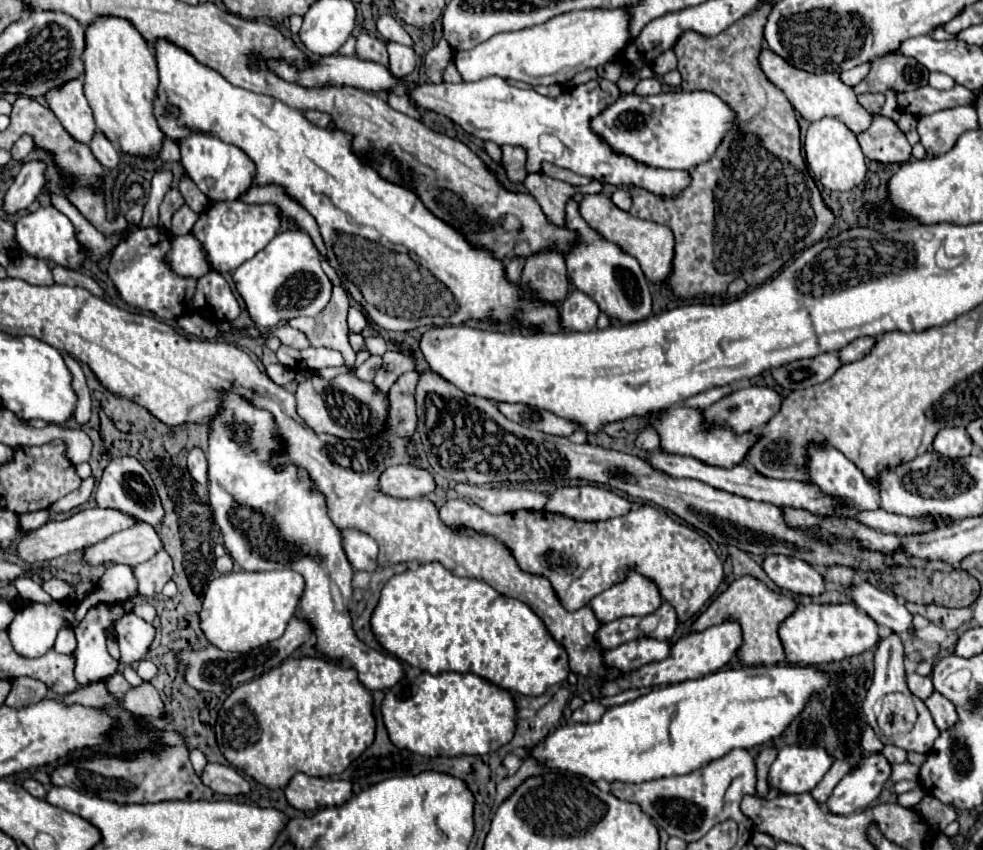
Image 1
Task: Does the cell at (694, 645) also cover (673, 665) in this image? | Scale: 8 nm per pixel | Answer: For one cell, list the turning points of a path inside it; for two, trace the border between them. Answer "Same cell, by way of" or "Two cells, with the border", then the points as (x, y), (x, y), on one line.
Same cell, by way of (679, 662)

